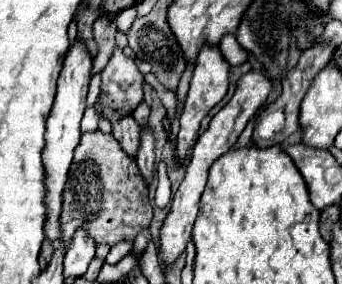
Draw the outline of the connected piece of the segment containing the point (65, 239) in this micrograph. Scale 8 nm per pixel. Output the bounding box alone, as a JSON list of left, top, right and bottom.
[59,131,153,249]

